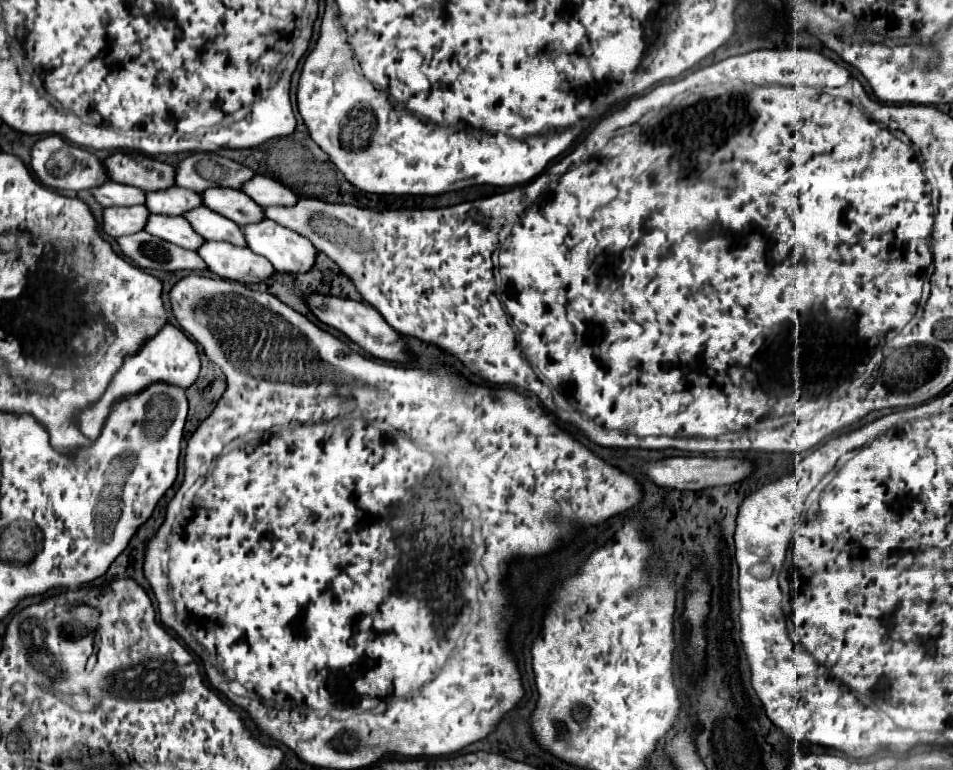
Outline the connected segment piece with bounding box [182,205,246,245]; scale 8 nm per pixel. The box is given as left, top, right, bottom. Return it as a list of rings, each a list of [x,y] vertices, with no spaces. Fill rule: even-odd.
[[[198,205],[182,213],[182,217],[186,217],[192,229],[198,235],[202,235],[206,241],[230,241],[234,245],[246,245],[242,237],[242,229],[234,221],[226,219],[224,215],[210,211],[206,205]]]

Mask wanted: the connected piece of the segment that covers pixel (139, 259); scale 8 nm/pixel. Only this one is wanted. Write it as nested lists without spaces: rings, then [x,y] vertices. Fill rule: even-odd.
[[[146,231],[124,235],[116,239],[122,253],[142,269],[162,269],[162,271],[206,271],[206,263],[190,249],[182,249],[174,243],[162,241]]]

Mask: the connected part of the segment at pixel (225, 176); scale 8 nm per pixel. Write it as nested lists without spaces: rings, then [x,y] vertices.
[[[192,153],[176,167],[176,185],[202,193],[208,187],[234,187],[240,189],[246,179],[254,175],[252,169],[220,157],[216,153]]]

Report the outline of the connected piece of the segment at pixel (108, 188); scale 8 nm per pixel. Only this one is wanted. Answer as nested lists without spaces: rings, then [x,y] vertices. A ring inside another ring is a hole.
[[[104,181],[104,185],[98,185],[92,189],[94,199],[102,207],[114,207],[114,205],[138,205],[144,203],[144,193],[138,187],[114,183],[114,181]]]

